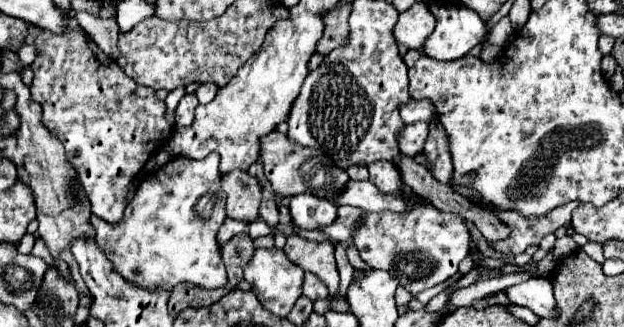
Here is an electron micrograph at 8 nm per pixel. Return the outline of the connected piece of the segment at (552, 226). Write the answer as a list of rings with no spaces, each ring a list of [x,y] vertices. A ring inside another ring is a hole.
[[[578,201],[566,203],[540,217],[534,217],[534,215],[524,217],[524,215],[518,215],[518,211],[502,211],[502,215],[498,217],[502,219],[502,223],[506,223],[512,229],[512,235],[502,239],[502,243],[490,243],[490,247],[496,249],[496,253],[500,255],[518,255],[528,245],[538,245],[544,235],[554,233],[556,229],[568,225],[570,215],[576,207],[578,207]]]

